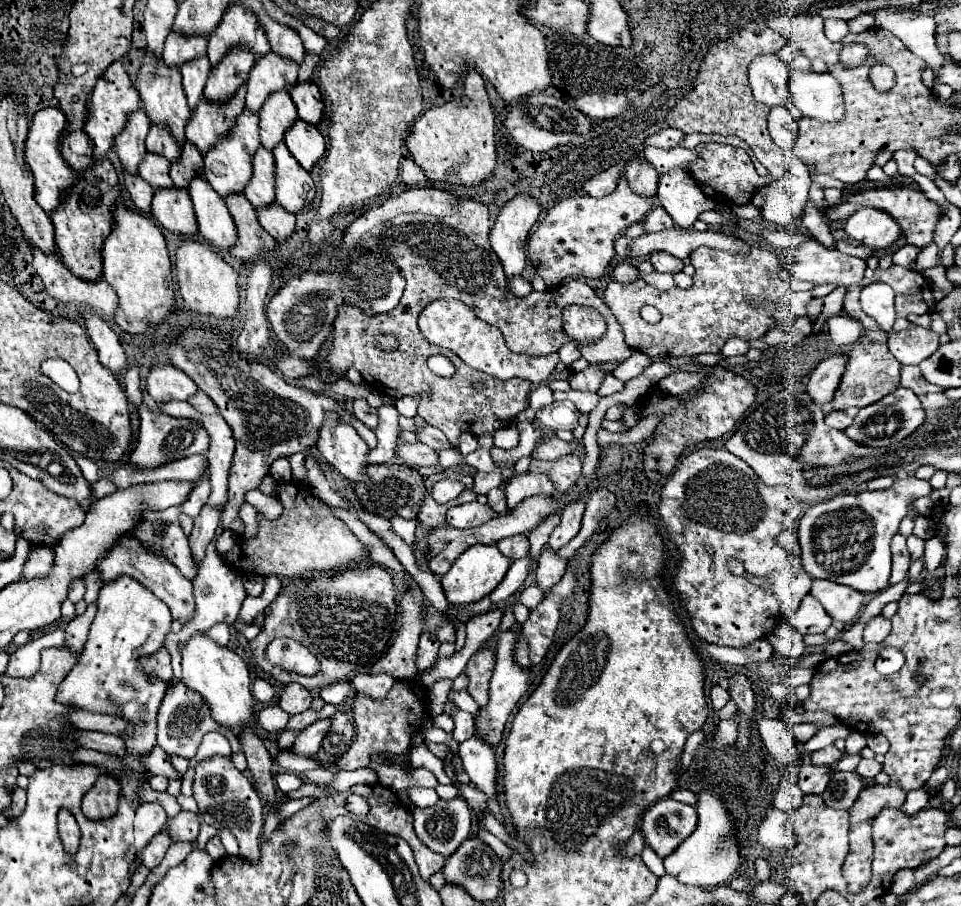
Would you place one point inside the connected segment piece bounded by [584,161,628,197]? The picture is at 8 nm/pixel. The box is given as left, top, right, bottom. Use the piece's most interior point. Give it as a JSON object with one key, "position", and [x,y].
{"position":[603,184]}

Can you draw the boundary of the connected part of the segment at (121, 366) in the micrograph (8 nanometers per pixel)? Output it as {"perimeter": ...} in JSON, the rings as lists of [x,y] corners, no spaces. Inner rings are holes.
{"perimeter":[[[84,313],[84,319],[86,319],[86,331],[98,351],[100,363],[108,367],[114,375],[120,375],[126,369],[126,355],[116,333],[96,313]]]}

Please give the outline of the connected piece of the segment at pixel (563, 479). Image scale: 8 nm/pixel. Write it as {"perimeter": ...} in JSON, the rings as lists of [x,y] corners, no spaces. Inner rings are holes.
{"perimeter":[[[568,455],[566,459],[558,461],[534,461],[530,465],[530,471],[550,475],[556,489],[560,493],[566,493],[582,477],[582,459],[578,455]]]}

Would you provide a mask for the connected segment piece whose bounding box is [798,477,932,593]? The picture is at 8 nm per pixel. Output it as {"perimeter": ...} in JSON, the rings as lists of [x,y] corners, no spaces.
{"perimeter":[[[908,477],[908,479],[894,481],[894,485],[888,491],[864,491],[858,495],[842,495],[812,505],[800,519],[800,527],[798,527],[798,537],[802,545],[802,567],[814,579],[828,579],[834,583],[842,583],[856,591],[878,593],[886,589],[890,581],[890,565],[892,565],[890,539],[898,533],[898,523],[906,517],[906,503],[910,499],[926,497],[930,493],[932,493],[932,485],[928,481]]]}

